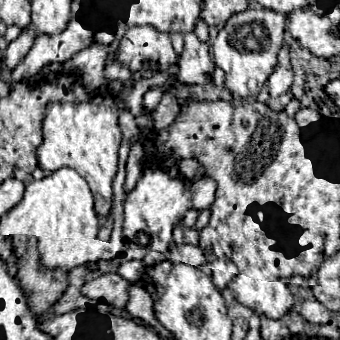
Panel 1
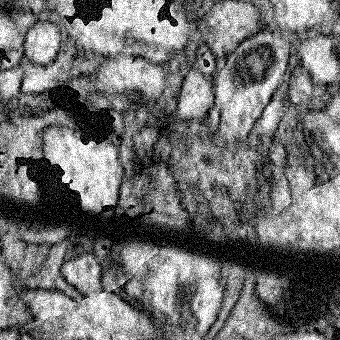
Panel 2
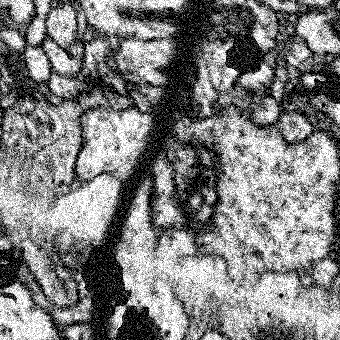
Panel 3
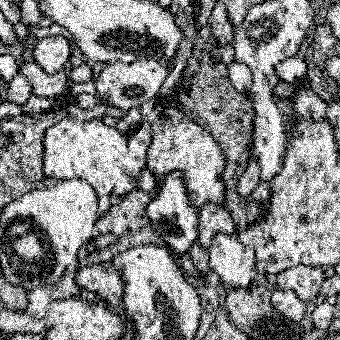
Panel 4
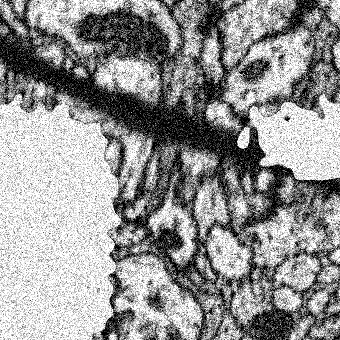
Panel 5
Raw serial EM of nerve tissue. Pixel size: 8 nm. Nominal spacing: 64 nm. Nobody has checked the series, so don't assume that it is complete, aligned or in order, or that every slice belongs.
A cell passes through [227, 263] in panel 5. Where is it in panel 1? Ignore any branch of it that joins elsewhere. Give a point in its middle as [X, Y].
[262, 289]

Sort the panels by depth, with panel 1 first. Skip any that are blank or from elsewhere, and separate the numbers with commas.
1, 2, 3, 4, 5

